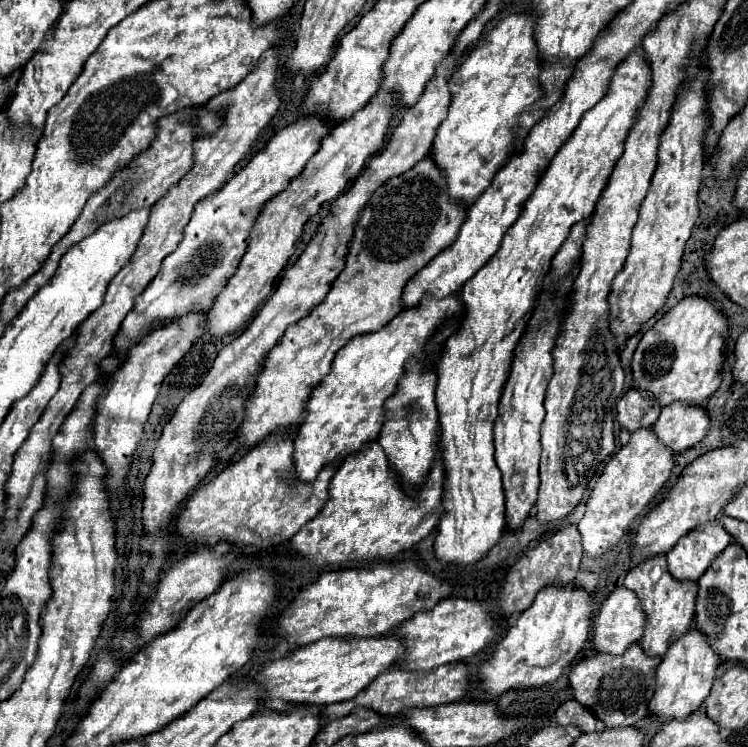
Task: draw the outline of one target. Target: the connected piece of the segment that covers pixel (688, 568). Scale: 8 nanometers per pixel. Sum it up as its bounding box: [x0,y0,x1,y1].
[666,520,732,580]

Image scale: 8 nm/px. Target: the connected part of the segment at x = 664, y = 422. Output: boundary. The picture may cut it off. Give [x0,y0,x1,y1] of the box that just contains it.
[654,404,710,452]

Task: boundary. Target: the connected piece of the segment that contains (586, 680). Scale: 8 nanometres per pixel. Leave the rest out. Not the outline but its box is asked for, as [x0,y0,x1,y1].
[570,644,662,728]

